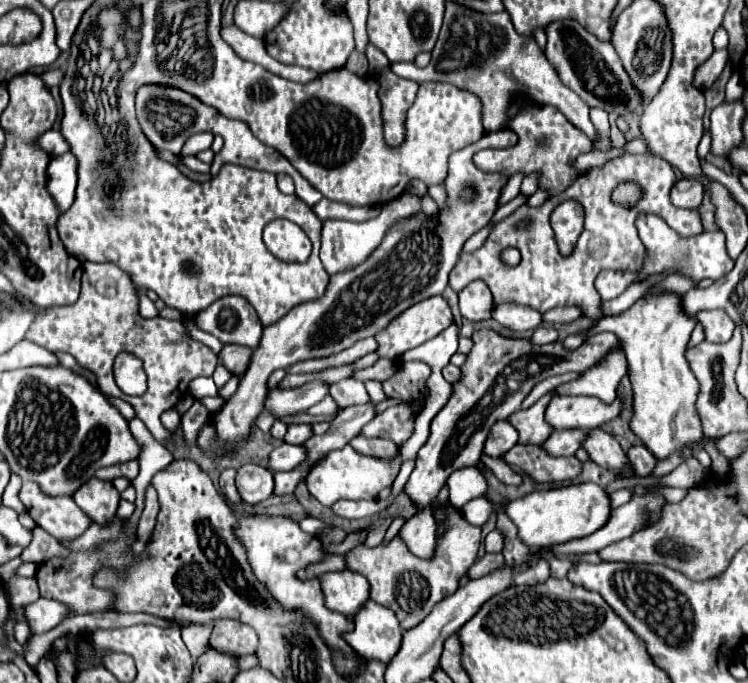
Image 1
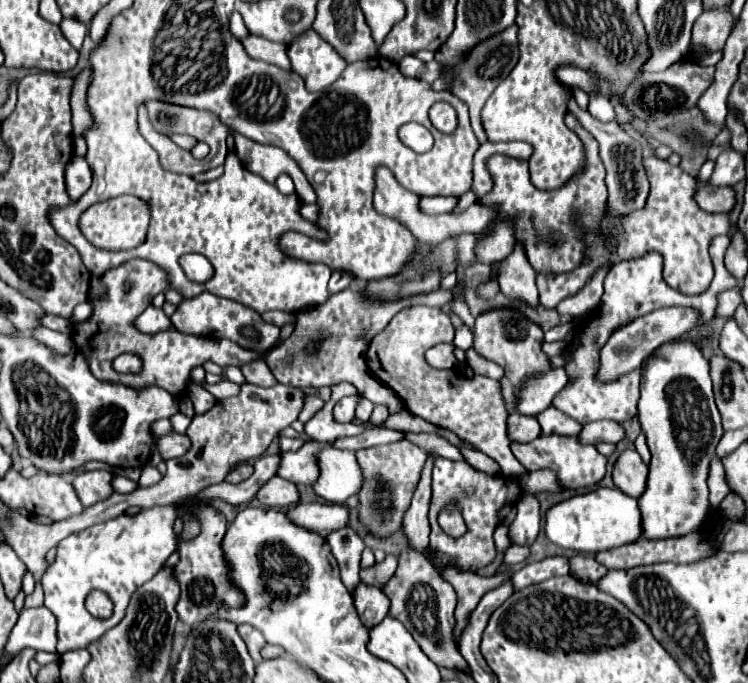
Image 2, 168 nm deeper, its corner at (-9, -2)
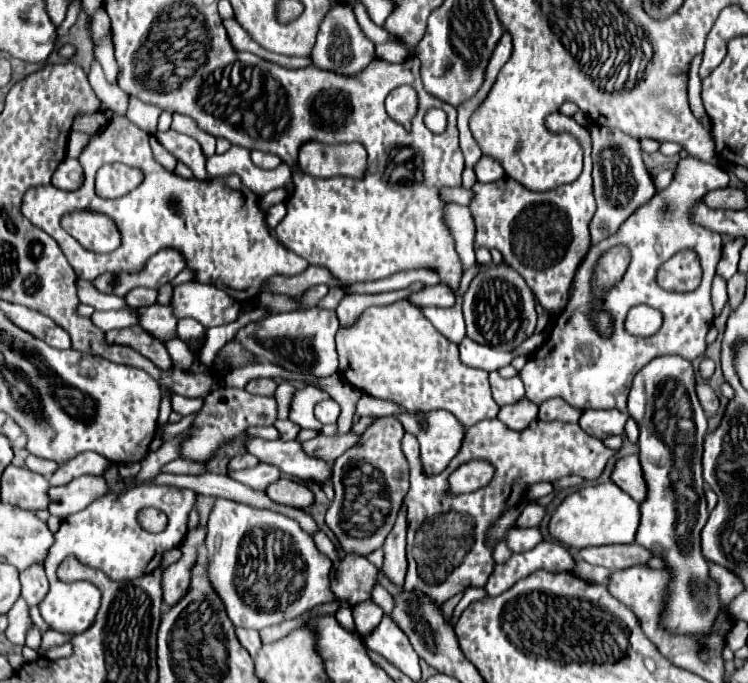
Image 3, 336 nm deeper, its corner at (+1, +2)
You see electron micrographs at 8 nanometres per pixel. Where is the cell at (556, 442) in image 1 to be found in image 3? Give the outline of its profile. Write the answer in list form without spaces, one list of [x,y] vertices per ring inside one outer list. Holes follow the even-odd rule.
[[[588,409],[582,413],[578,423],[588,435],[596,439],[606,439],[610,435],[622,435],[626,419],[628,419],[628,413],[622,413],[616,409],[610,409],[610,411]]]

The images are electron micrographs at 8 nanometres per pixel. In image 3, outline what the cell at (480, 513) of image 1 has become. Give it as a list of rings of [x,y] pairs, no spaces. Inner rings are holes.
[[[612,481],[602,485],[586,485],[576,493],[568,495],[552,513],[548,531],[552,539],[562,545],[582,549],[592,545],[614,545],[614,543],[632,543],[640,521],[638,503],[626,495]]]

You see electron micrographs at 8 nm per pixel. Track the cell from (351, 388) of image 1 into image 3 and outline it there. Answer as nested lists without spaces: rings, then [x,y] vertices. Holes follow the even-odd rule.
[[[326,399],[326,401],[320,401],[314,409],[316,413],[316,419],[320,423],[336,423],[338,417],[340,417],[340,405],[334,401],[334,399]]]

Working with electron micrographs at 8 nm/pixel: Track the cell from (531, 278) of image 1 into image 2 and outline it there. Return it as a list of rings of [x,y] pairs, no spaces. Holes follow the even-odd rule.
[[[650,157],[644,159],[644,167],[650,179],[650,197],[648,205],[640,209],[640,213],[632,213],[632,217],[624,217],[620,221],[620,227],[614,227],[608,215],[602,219],[602,227],[598,233],[586,235],[586,261],[570,271],[568,275],[538,275],[538,291],[540,291],[540,303],[544,307],[556,307],[562,299],[576,293],[584,283],[590,279],[590,275],[596,271],[596,267],[604,263],[616,263],[624,257],[640,257],[644,251],[660,251],[666,265],[664,265],[664,279],[672,289],[678,289],[686,295],[700,295],[704,289],[708,289],[710,281],[714,277],[714,268],[708,255],[708,245],[712,237],[716,235],[728,235],[732,221],[730,215],[712,215],[698,207],[694,201],[696,195],[696,181],[684,173],[680,167],[670,165],[668,161]]]

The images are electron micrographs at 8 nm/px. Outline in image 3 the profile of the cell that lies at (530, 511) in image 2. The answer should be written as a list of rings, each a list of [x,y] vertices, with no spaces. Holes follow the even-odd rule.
[[[530,503],[530,505],[520,513],[520,517],[518,517],[518,527],[536,527],[536,525],[542,521],[542,517],[544,517],[544,507]]]

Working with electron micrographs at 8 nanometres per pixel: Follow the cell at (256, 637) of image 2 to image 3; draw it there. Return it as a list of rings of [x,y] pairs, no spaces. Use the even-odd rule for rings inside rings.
[[[238,627],[238,629],[236,629],[236,637],[238,637],[240,645],[242,645],[252,657],[256,657],[256,653],[258,653],[258,649],[260,649],[260,645],[262,645],[262,643],[260,643],[260,635],[258,635],[258,631]]]

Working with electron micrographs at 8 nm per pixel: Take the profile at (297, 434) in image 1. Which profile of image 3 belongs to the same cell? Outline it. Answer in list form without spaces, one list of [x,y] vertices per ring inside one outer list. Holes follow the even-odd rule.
[[[250,427],[248,435],[260,437],[260,439],[280,439],[280,433],[276,427]]]

